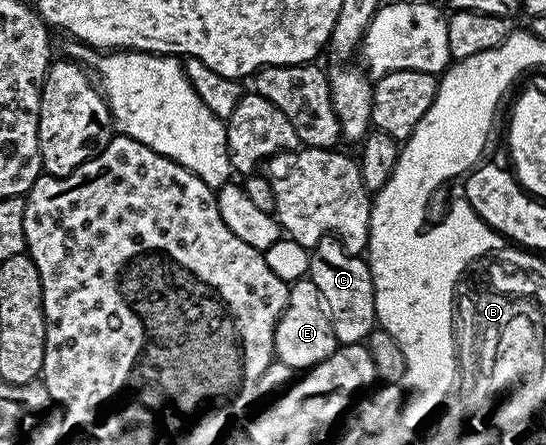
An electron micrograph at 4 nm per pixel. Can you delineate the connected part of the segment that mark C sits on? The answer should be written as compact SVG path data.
M325 237L311 248L308 275L322 293L337 344L364 343L371 331L377 330L376 294L367 262L351 255L335 237Z

